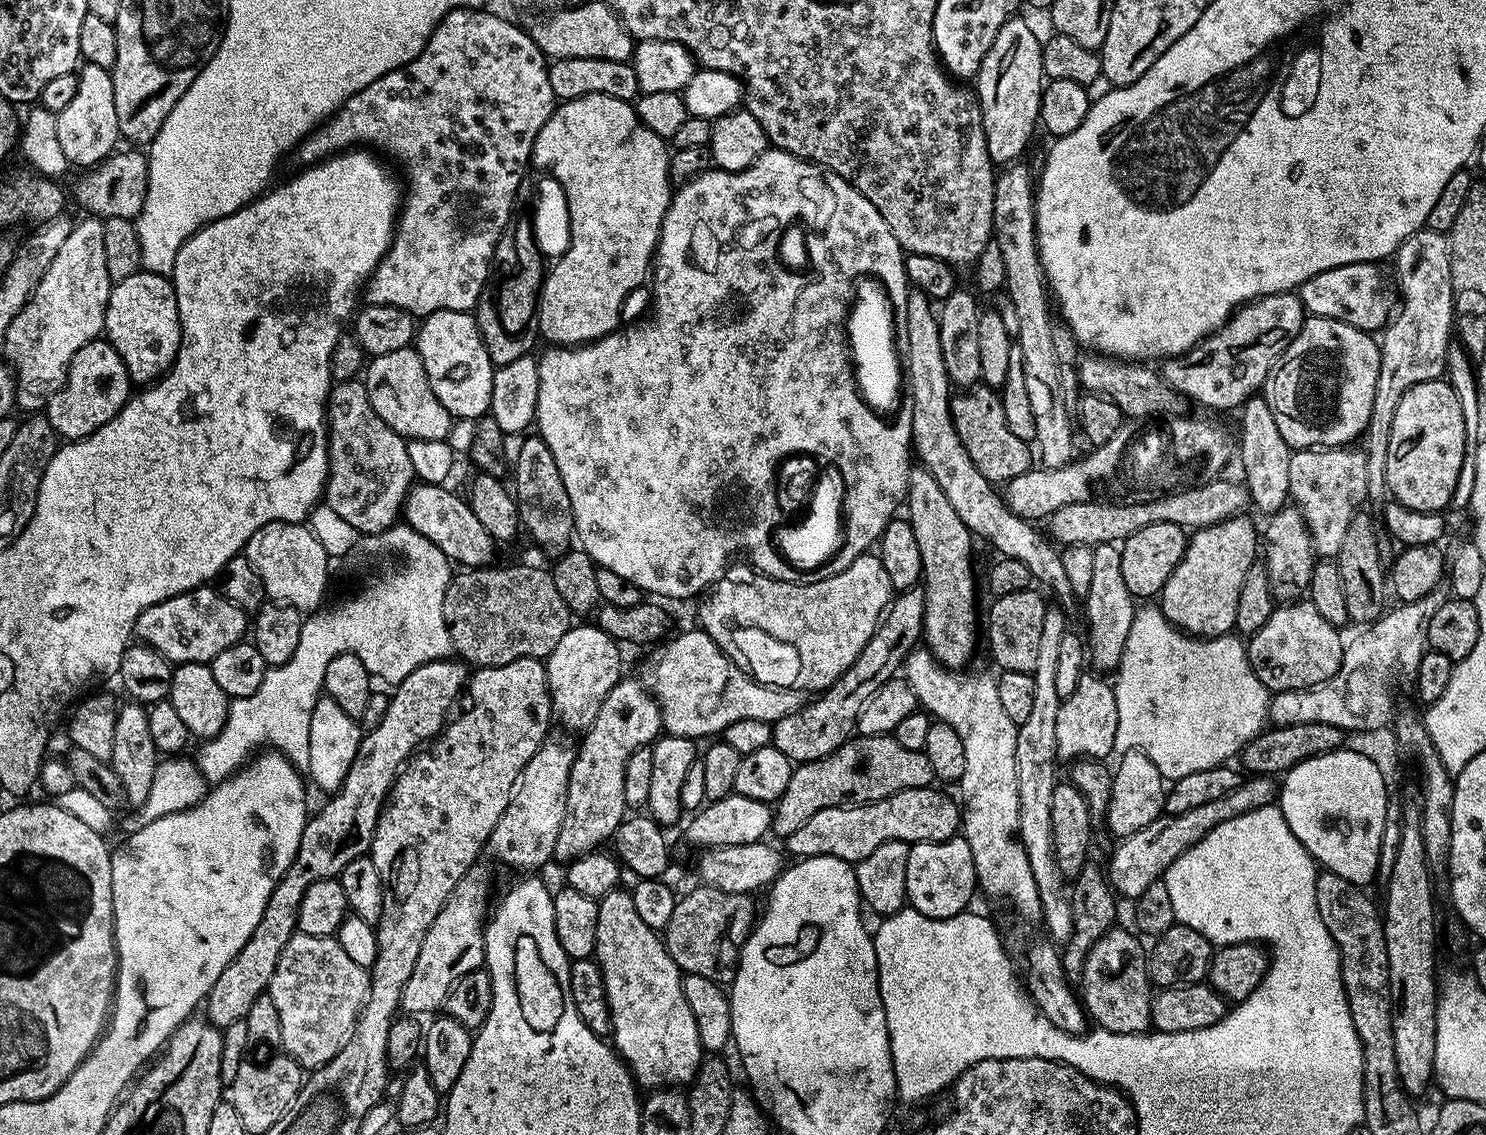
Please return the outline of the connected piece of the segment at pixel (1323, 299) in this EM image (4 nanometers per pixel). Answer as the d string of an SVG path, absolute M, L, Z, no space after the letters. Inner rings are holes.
M1376 262L1347 264L1310 278L1298 290L1305 313L1341 320L1369 334L1379 333L1398 307L1398 289L1393 277L1389 273L1387 276L1380 268L1383 267Z

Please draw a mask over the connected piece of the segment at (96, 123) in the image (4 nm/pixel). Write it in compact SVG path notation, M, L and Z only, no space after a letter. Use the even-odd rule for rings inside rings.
M85 63L78 72L80 81L74 98L66 106L66 110L56 113L56 126L54 129L54 144L60 147L60 152L72 164L77 164L80 170L91 170L97 164L103 163L113 152L117 151L116 140L121 139L118 130L118 114L114 111L114 86L112 74L109 69Z

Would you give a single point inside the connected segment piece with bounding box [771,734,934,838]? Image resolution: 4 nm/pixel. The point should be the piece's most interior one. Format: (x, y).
(865, 769)

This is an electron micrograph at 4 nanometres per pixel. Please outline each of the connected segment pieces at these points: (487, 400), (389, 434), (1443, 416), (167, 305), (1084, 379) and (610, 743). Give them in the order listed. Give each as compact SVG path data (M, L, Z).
M442 310L423 317L414 337L414 347L422 358L426 378L442 406L454 418L477 421L492 407L494 365L480 337L480 327L472 312Z
M363 379L338 380L328 391L328 481L324 484L323 503L330 506L341 518L346 518L354 530L365 537L379 536L401 519L404 499L414 487L416 471L410 466L408 440L399 436L370 406Z
M1447 379L1418 382L1402 394L1402 402L1398 402L1398 411L1394 413L1394 422L1390 426L1390 446L1386 450L1386 482L1395 503L1410 510L1439 513L1451 505L1466 446L1465 417L1466 409L1458 402L1458 394L1454 394Z
M141 270L113 284L106 302L103 335L118 350L133 385L159 381L174 362L180 345L178 302L171 279Z
M1088 354L1088 357L1081 359L1078 364L1080 373L1080 386L1085 393L1095 394L1108 399L1118 406L1123 415L1128 418L1148 416L1166 416L1175 418L1185 415L1189 411L1190 404L1184 395L1175 392L1164 381L1163 375L1156 372L1155 367L1144 362L1129 362L1117 360L1110 356L1099 354Z
M620 679L606 694L598 718L579 741L574 766L570 766L570 786L566 786L566 818L558 834L555 859L576 860L587 852L597 851L615 837L618 826L626 819L622 778L626 762L634 750L651 745L661 735L660 706L636 680Z

